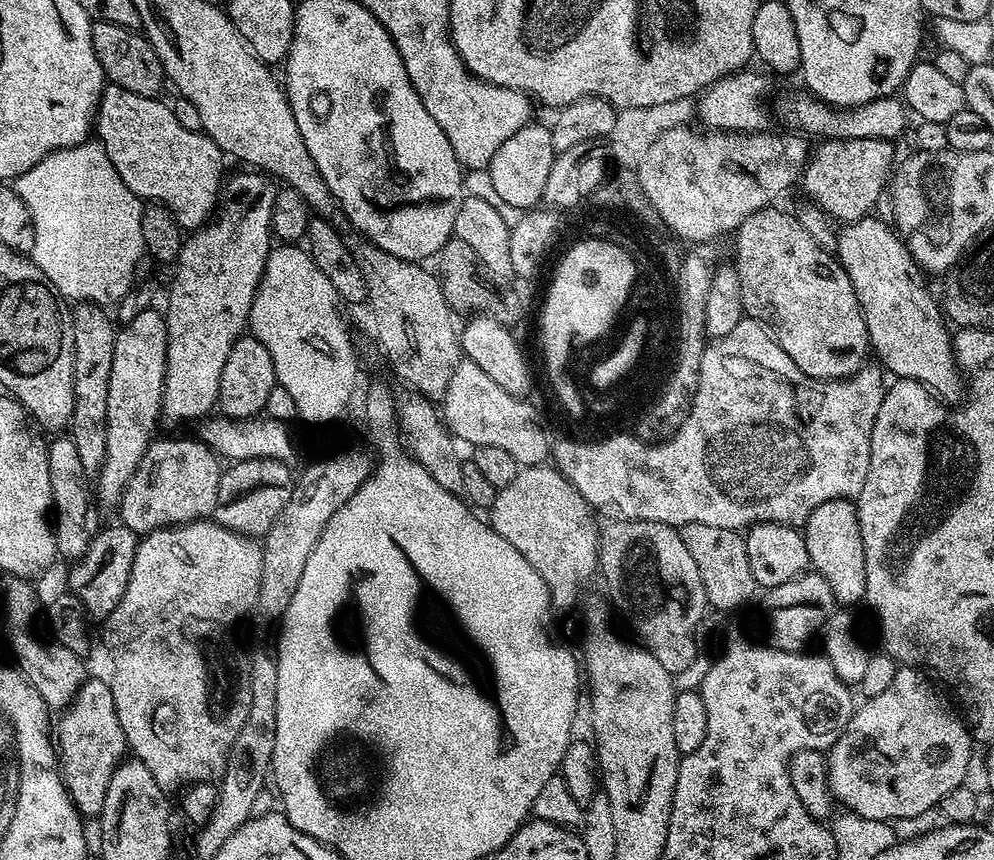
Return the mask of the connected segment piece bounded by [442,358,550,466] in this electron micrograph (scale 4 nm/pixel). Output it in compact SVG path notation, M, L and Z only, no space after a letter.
M462 358L454 374L450 374L450 382L442 397L442 419L453 437L460 442L465 440L468 446L498 446L501 450L507 450L521 466L543 464L550 456L550 440L548 444L548 432L540 425L535 406L528 402L525 397L502 390L502 386L498 386L494 378L489 378L474 361Z

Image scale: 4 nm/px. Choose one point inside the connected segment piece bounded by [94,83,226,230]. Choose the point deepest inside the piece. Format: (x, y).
(162, 162)

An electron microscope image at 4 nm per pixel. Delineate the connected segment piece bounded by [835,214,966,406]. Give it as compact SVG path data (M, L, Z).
M869 214L860 220L845 223L839 229L835 252L836 258L850 278L850 286L854 286L854 294L858 294L871 351L881 360L879 363L889 373L893 372L891 374L893 377L922 382L934 396L944 401L945 404L959 405L966 396L966 381L960 367L956 364L954 340L950 332L948 336L949 325L946 323L945 313L937 297L936 300L932 297L932 292L928 289L927 282L924 281L925 273L916 265L916 260L910 254L903 239L897 235L887 219L886 221L875 220L874 217L875 215Z

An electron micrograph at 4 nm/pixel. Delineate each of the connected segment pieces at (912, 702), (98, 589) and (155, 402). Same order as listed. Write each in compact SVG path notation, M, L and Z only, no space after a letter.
M907 666L897 667L894 674L894 682L890 682L890 687L882 694L869 696L863 701L864 705L857 707L852 716L848 719L848 724L844 727L840 737L833 742L831 748L827 749L826 759L828 762L828 785L832 791L835 803L843 806L847 811L856 813L862 818L874 818L875 820L893 821L898 818L914 818L915 815L925 813L926 810L937 807L950 794L950 790L961 787L968 776L968 767L972 764L972 747L974 741L972 733L968 731L967 724L955 711L951 712L942 701L936 697L936 692L931 688L929 677L923 671Z
M113 522L109 528L104 528L100 533L93 535L88 542L86 554L80 561L73 563L68 572L67 587L71 592L80 598L82 606L88 611L89 617L106 618L122 602L122 594L126 594L126 582L130 582L130 570L134 566L134 554L138 543L138 534L130 530L125 524Z
M155 307L142 310L134 322L123 325L116 333L114 342L114 362L110 366L110 390L106 393L106 458L99 472L94 477L94 496L100 499L104 508L119 509L120 496L126 490L134 470L138 470L138 462L142 462L142 454L152 444L156 423L161 423L160 403L164 393L166 378L166 322L163 311Z

